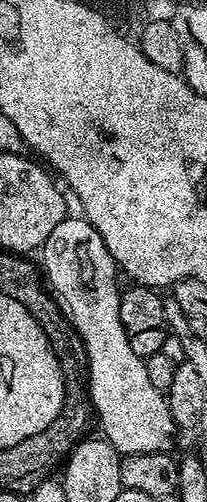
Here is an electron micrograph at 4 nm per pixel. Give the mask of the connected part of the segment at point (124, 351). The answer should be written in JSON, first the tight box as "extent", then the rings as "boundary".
{"extent":[41,217,177,456],"boundary":[[[68,217],[49,233],[43,243],[41,256],[41,271],[49,284],[49,291],[54,296],[56,305],[61,313],[77,331],[88,353],[89,396],[92,410],[101,425],[102,436],[110,441],[120,456],[140,455],[151,452],[170,452],[175,441],[177,428],[169,413],[168,403],[164,392],[154,388],[149,380],[149,369],[144,356],[133,353],[133,345],[129,345],[129,337],[125,333],[125,325],[121,325],[119,312],[119,297],[121,286],[115,280],[117,268],[115,258],[109,253],[101,233],[86,217]]]}

